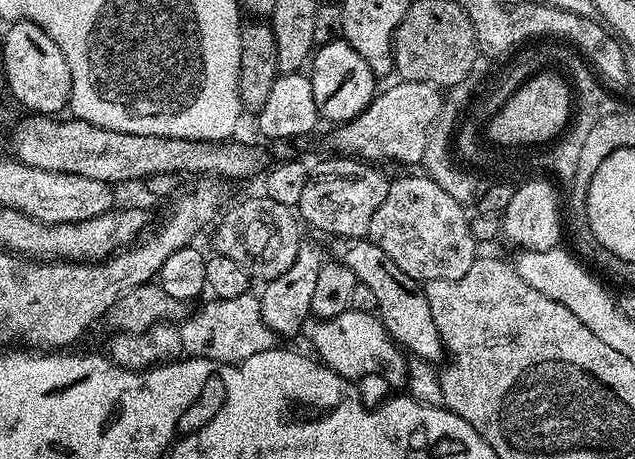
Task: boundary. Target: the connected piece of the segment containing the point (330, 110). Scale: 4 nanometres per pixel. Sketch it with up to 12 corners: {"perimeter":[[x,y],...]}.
{"perimeter":[[344,38],[313,52],[315,106],[334,125],[354,120],[379,88]]}

